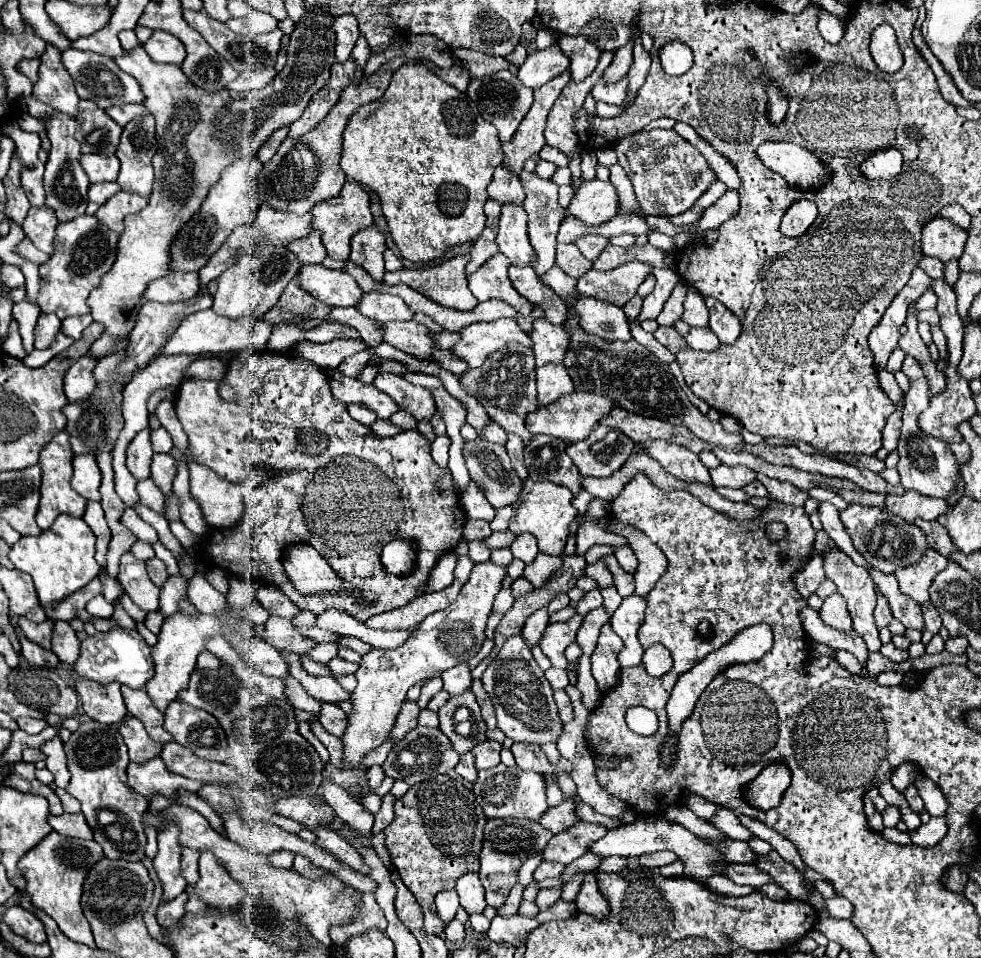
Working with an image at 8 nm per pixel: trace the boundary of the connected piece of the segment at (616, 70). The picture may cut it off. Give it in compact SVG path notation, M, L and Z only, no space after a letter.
M629 41L621 49L617 49L611 65L603 71L601 81L605 81L605 83L617 83L617 81L621 81L627 75L629 65L633 61L633 55L631 53L633 53L633 41Z

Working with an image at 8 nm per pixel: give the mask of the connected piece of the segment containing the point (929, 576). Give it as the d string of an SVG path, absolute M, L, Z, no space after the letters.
M929 549L919 563L895 571L899 589L903 591L903 595L911 597L919 605L929 603L929 587L931 587L935 575L939 571L943 571L943 567L947 567L947 563L949 563L949 559L945 555L941 555L935 549Z

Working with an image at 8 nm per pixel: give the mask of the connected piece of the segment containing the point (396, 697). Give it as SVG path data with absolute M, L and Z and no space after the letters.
M491 561L477 563L471 571L469 581L463 585L455 603L445 611L431 613L421 621L417 631L397 649L377 649L373 647L363 655L363 661L355 673L357 689L353 691L351 703L355 711L349 717L349 727L341 741L345 743L347 765L355 765L365 753L373 751L387 741L387 735L395 723L395 717L405 701L405 693L415 683L425 677L433 677L455 667L461 661L469 661L481 647L485 639L485 623L493 607L493 599L501 589L501 579L505 577L505 567L493 565Z

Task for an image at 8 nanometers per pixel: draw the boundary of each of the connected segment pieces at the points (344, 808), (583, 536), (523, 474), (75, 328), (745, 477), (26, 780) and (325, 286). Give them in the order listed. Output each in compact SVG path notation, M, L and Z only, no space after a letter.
M323 779L317 795L321 795L337 813L339 819L343 819L349 827L359 829L363 835L371 835L373 827L373 815L365 811L343 787L333 783L331 779Z
M599 519L583 521L579 525L575 537L577 537L579 555L585 555L595 543L605 543L605 545L611 545L611 547L627 545L627 539L623 539L621 535L615 535L611 531L603 531L603 527L599 527Z
M507 435L509 441L507 441L507 453L511 457L511 463L513 463L513 469L515 473L519 473L521 479L527 479L527 469L523 465L523 441L517 437L517 435Z
M87 313L87 315L77 315L77 317L67 317L67 319L63 319L63 323L61 323L61 331L67 335L67 337L73 337L73 339L79 339L81 337L81 331L91 323L93 319L91 319L91 315Z
M721 464L715 469L709 469L713 486L741 489L751 481L755 481L757 473L745 466L727 466Z
M13 763L7 767L9 773L3 777L3 783L5 787L17 787L17 791L23 791L23 793L33 793L33 795L41 795L49 801L49 813L51 815L61 815L63 813L63 807L59 803L59 797L55 795L55 791L47 785L41 785L35 777L35 765L31 763Z
M323 265L301 267L301 287L329 307L357 307L363 291L345 271L325 269Z

